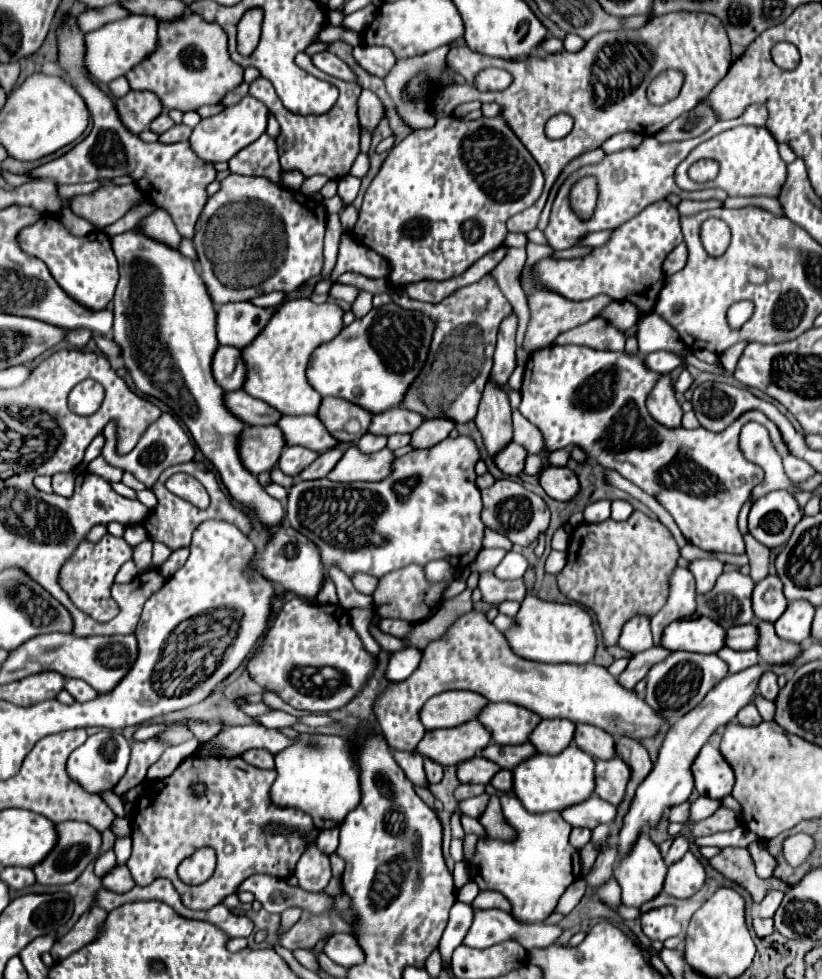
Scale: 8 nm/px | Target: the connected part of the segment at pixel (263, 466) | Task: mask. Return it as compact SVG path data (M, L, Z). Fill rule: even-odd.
M248 426L240 436L242 464L254 476L270 472L274 466L278 466L280 452L284 448L284 434L278 426Z

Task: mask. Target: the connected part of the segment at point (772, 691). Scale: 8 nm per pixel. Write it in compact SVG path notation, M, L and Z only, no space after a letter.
M766 672L764 676L760 676L760 684L758 684L758 694L764 696L766 700L776 700L778 696L778 684L776 684L776 674L774 672Z

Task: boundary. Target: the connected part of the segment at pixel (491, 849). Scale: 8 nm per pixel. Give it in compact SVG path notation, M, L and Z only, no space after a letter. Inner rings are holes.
M512 793L500 796L504 818L516 828L516 842L502 840L478 840L476 856L470 862L470 878L480 890L498 890L512 904L512 916L520 922L536 924L544 922L556 908L564 890L580 876L578 850L570 846L568 836L572 826L560 816L560 812L532 814L524 810L520 800Z

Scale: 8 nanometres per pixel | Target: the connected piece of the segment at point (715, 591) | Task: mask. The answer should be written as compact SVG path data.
M738 570L724 572L708 594L696 596L696 612L716 620L724 628L748 624L754 620L752 590L754 580L750 576L744 576Z

